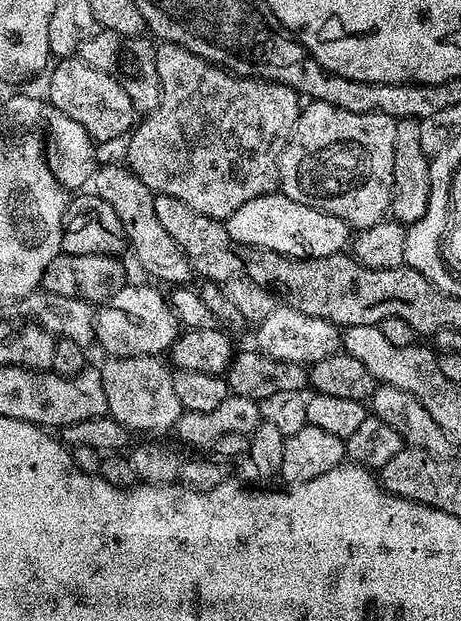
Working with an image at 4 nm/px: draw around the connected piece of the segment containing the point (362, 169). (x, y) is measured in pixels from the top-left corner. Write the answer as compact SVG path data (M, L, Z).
M306 102L281 154L280 194L299 201L299 205L311 205L311 209L339 217L350 229L380 223L390 214L393 202L396 124L396 119L379 113L347 113L347 109L335 109L335 105Z

